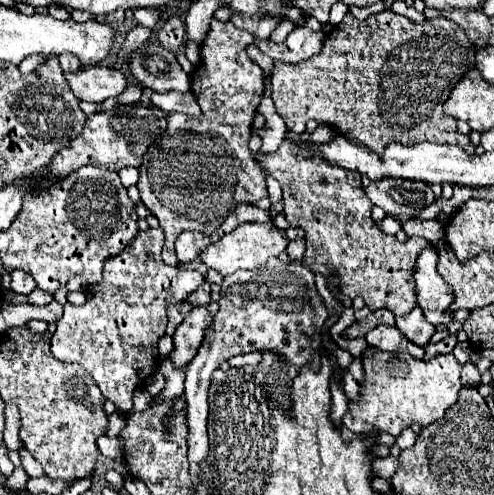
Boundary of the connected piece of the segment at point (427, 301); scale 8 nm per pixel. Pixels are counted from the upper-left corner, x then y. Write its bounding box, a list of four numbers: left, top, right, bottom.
[414,246,452,326]

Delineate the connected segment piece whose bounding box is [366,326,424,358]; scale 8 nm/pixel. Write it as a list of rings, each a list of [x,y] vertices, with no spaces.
[[[376,326],[366,334],[366,342],[370,346],[376,346],[380,350],[386,352],[408,352],[414,358],[422,358],[424,356],[424,348],[416,346],[414,342],[408,342],[404,338],[404,334],[400,334],[400,330],[396,330],[396,326]]]

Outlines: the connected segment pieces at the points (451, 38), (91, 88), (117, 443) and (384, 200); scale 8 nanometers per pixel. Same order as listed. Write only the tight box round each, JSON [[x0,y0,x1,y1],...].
[[270,10,476,154],[66,66,128,104],[98,436,124,458],[362,178,434,216]]

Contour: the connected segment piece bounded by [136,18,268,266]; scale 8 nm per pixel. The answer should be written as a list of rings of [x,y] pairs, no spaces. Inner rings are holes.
[[[212,18],[210,32],[202,42],[202,62],[196,66],[192,74],[192,92],[198,98],[202,116],[194,118],[184,114],[166,114],[166,130],[178,130],[178,134],[166,134],[164,138],[152,142],[140,166],[140,180],[136,186],[140,190],[144,206],[160,220],[160,228],[166,234],[162,258],[168,266],[178,266],[174,244],[180,232],[192,230],[210,236],[220,228],[222,218],[226,218],[236,204],[256,204],[260,198],[268,196],[266,180],[262,180],[264,170],[254,162],[254,156],[248,148],[248,140],[252,136],[252,120],[256,116],[256,108],[264,92],[264,72],[246,54],[246,46],[252,42],[254,36],[250,32],[236,28],[232,22],[220,22]]]

